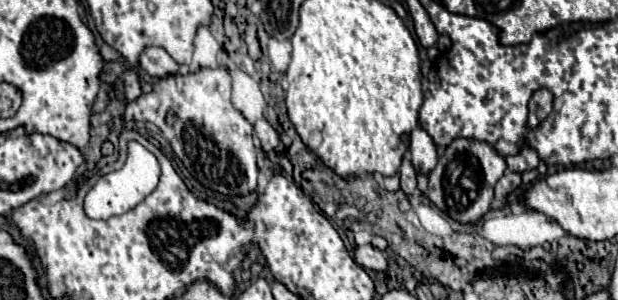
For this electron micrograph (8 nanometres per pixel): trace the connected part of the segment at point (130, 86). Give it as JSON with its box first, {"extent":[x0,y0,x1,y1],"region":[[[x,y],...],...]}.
{"extent":[123,71,141,101],"region":[[[127,71],[123,77],[123,85],[125,85],[125,97],[127,101],[133,101],[141,95],[141,89],[139,89],[139,79],[137,79],[137,73],[135,71]]]}

